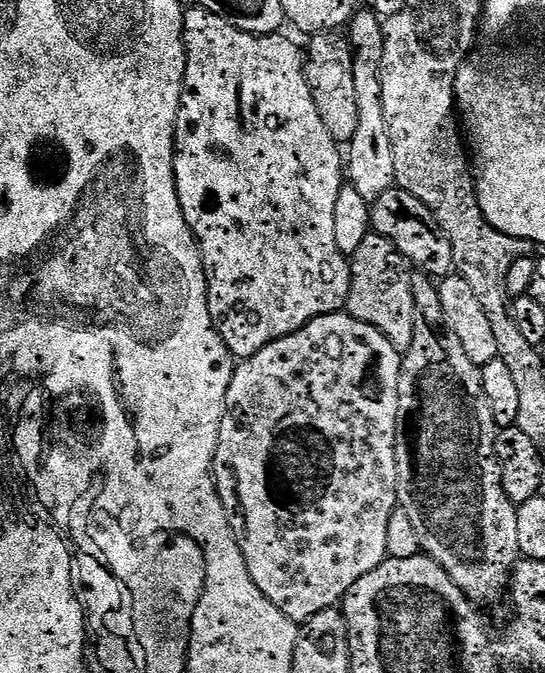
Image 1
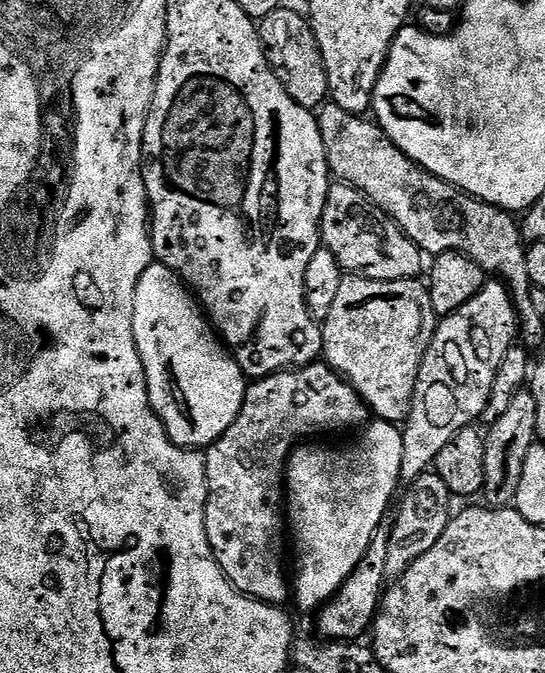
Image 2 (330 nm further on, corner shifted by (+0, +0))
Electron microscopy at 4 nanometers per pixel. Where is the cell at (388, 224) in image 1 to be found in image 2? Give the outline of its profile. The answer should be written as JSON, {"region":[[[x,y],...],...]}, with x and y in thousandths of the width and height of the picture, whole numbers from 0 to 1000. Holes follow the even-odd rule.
{"region":[[[611,272],[596,291],[594,316],[583,330],[583,357],[606,371],[606,377],[613,377],[613,383],[620,383],[633,406],[648,410],[668,410],[675,416],[761,416],[782,404],[782,380],[769,366],[719,328],[710,315],[692,309],[661,281],[640,273]]]}

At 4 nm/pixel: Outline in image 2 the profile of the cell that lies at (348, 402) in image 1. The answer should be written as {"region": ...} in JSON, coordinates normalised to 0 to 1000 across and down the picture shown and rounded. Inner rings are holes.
{"region":[[[582,538],[578,541],[560,541],[541,550],[523,550],[506,553],[499,559],[479,559],[464,563],[457,569],[448,596],[444,597],[444,609],[437,615],[437,621],[429,621],[429,627],[422,633],[422,639],[415,639],[415,645],[402,648],[396,655],[382,661],[378,676],[374,678],[374,691],[378,692],[378,710],[382,712],[382,738],[378,740],[378,758],[374,759],[374,774],[378,776],[378,799],[385,805],[385,817],[389,826],[400,835],[400,841],[407,847],[407,853],[415,853],[420,865],[433,872],[435,880],[455,886],[462,892],[477,892],[483,897],[503,897],[508,900],[527,899],[532,892],[532,862],[521,857],[521,802],[525,808],[525,773],[517,762],[525,755],[525,691],[530,678],[536,676],[545,664],[549,648],[565,648],[558,651],[587,651],[593,642],[639,642],[644,636],[655,639],[666,637],[677,629],[679,614],[675,602],[668,593],[659,588],[646,577],[646,572],[631,563],[624,554],[615,553],[598,538]]]}

